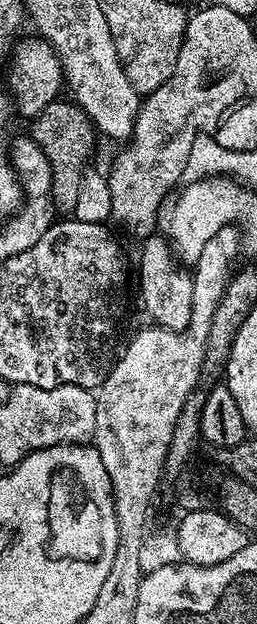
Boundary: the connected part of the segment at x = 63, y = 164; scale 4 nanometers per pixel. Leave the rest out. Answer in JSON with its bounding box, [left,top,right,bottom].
[30,99,98,215]

